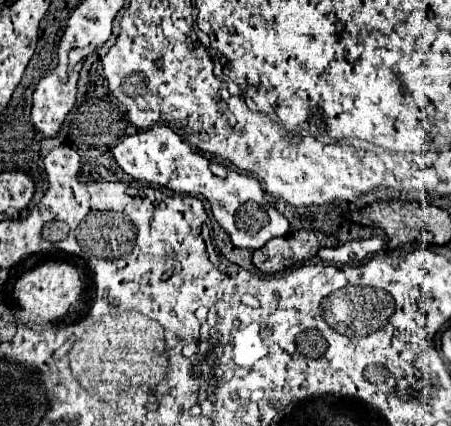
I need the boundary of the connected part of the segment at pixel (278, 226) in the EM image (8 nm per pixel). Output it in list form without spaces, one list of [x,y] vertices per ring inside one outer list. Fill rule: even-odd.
[[[156,124],[148,128],[148,132],[138,132],[128,138],[124,138],[116,148],[114,148],[114,158],[118,166],[132,178],[136,180],[146,180],[154,185],[164,186],[168,190],[180,192],[180,194],[192,194],[192,196],[202,195],[210,202],[210,210],[216,218],[216,222],[228,232],[230,240],[238,248],[248,248],[248,250],[258,250],[262,248],[268,240],[276,236],[284,236],[288,232],[288,220],[268,204],[264,198],[264,192],[260,188],[260,182],[254,176],[244,176],[234,170],[228,170],[226,178],[218,178],[210,171],[210,161],[182,142],[182,138],[172,132],[166,124]],[[242,188],[246,188],[246,194],[242,200],[242,194],[238,194]]]

